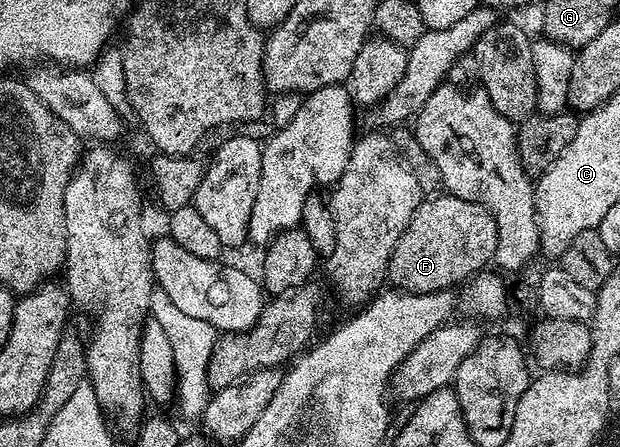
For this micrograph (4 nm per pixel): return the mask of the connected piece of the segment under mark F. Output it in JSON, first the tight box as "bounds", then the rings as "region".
{"bounds":[387,192,497,294],"region":[[[441,192],[422,200],[411,216],[411,224],[407,224],[403,236],[399,236],[399,244],[395,244],[389,258],[387,278],[406,294],[453,290],[472,279],[474,274],[484,271],[488,267],[485,265],[493,262],[496,250],[497,225],[491,212],[471,200]]]}

